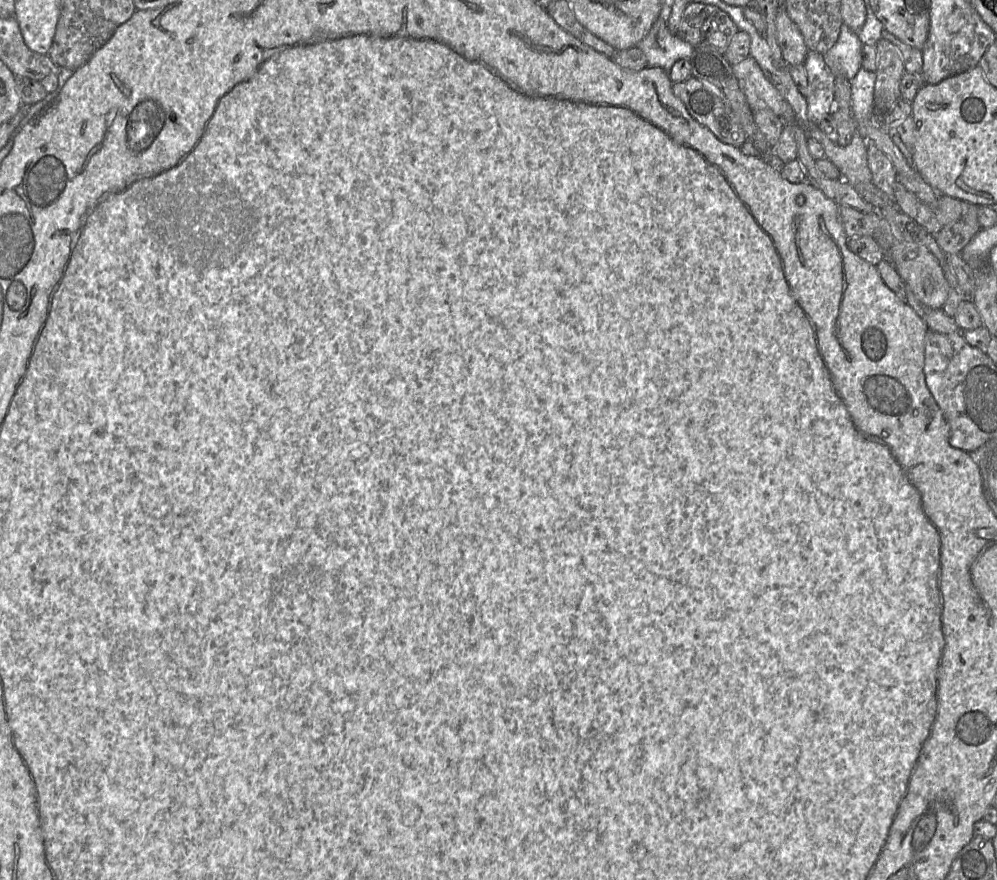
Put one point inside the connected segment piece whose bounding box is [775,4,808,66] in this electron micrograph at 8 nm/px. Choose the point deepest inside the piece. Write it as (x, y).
(794, 50)

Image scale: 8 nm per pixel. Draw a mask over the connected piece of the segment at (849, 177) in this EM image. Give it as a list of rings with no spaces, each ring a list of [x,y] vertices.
[[[815,124],[801,125],[807,138],[813,138],[824,148],[825,158],[829,159],[840,171],[841,177],[850,184],[872,182],[872,173],[867,160],[867,141],[859,129],[851,142],[839,146],[831,141]]]

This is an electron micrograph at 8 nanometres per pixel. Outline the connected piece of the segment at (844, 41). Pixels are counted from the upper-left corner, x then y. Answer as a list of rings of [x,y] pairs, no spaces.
[[[845,24],[841,25],[839,37],[832,48],[822,54],[832,73],[851,81],[862,67],[863,44]]]

